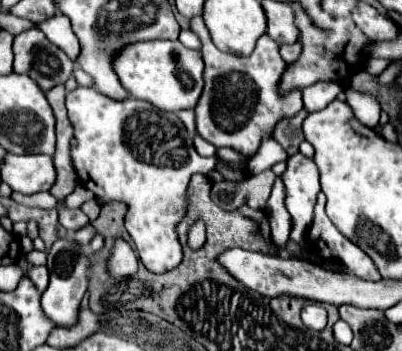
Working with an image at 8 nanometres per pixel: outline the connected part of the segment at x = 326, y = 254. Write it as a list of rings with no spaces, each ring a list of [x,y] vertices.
[[[317,195],[315,203],[315,215],[313,223],[307,231],[307,247],[323,261],[339,261],[349,267],[351,273],[357,277],[379,281],[381,275],[375,267],[375,263],[365,255],[355,243],[351,243],[347,237],[343,237],[337,227],[329,221],[325,215],[325,195]]]

